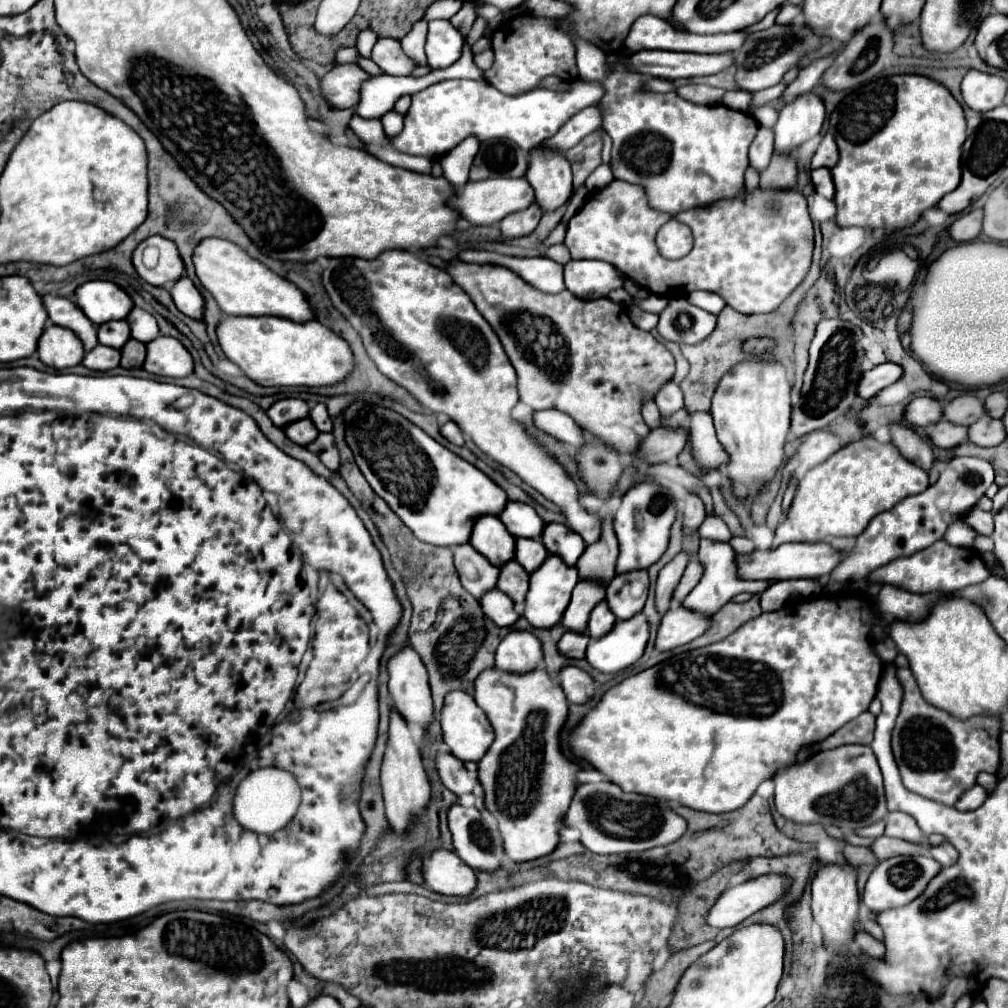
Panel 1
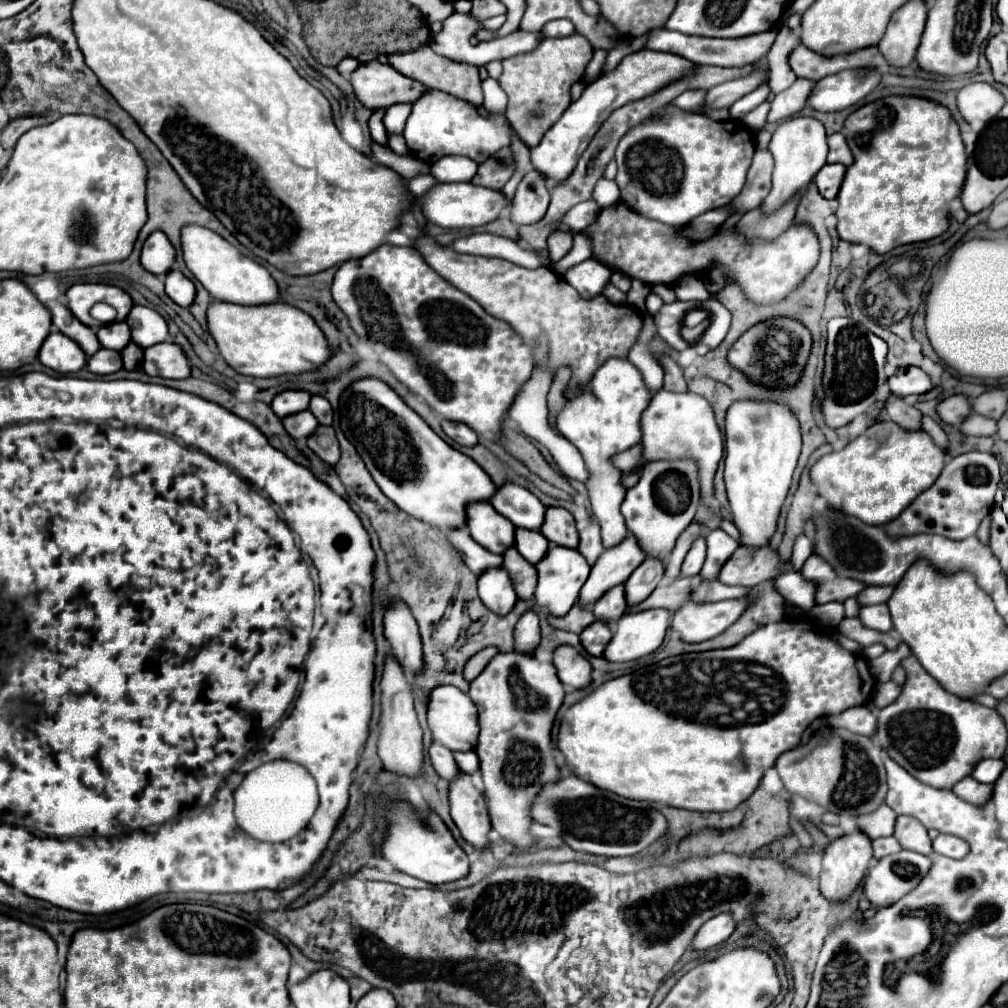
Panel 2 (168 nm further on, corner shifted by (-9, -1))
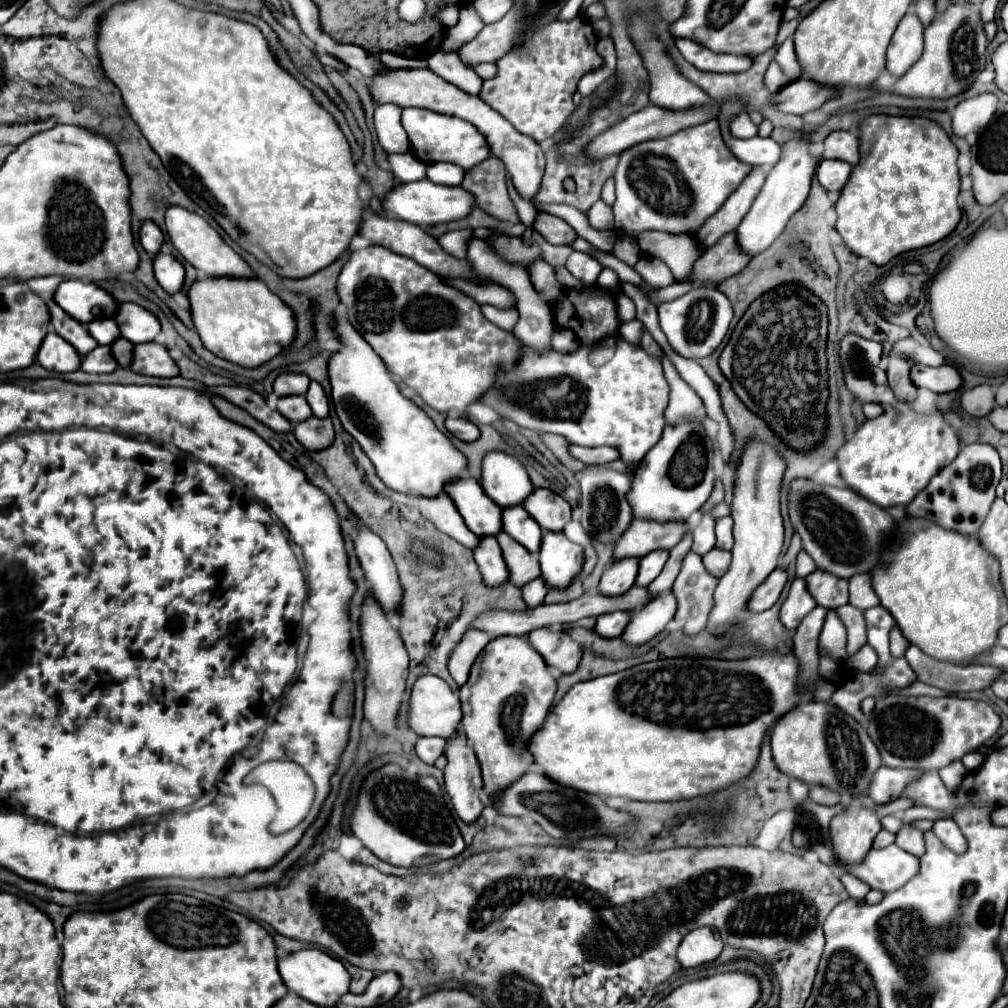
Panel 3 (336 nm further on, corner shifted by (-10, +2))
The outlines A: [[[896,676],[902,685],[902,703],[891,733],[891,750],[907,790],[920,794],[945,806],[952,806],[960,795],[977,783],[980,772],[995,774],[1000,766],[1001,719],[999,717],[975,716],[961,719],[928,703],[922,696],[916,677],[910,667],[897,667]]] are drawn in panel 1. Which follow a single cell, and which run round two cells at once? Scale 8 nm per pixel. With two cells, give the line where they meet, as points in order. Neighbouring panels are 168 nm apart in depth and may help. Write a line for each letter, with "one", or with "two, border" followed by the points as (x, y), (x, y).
A: one

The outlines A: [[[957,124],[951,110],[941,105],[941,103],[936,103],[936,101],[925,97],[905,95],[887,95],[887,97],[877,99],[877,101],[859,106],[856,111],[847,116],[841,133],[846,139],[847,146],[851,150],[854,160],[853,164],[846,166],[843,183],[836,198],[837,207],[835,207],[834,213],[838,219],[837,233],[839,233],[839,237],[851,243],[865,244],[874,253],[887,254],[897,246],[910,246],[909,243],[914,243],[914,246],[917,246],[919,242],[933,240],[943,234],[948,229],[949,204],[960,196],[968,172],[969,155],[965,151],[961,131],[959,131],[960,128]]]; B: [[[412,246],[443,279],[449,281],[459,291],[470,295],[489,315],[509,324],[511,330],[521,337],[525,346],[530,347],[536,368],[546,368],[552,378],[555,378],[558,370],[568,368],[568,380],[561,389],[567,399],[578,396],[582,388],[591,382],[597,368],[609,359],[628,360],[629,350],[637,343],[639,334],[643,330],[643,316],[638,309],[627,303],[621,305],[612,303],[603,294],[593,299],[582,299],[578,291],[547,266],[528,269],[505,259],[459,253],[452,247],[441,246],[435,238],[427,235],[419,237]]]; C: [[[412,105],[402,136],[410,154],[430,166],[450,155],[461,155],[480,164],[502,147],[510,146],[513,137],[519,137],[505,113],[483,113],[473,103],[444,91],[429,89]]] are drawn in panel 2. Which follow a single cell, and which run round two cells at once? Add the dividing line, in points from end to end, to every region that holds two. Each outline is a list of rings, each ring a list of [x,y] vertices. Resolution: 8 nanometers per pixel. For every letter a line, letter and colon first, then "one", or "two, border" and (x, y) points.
A: one
B: one
C: one

